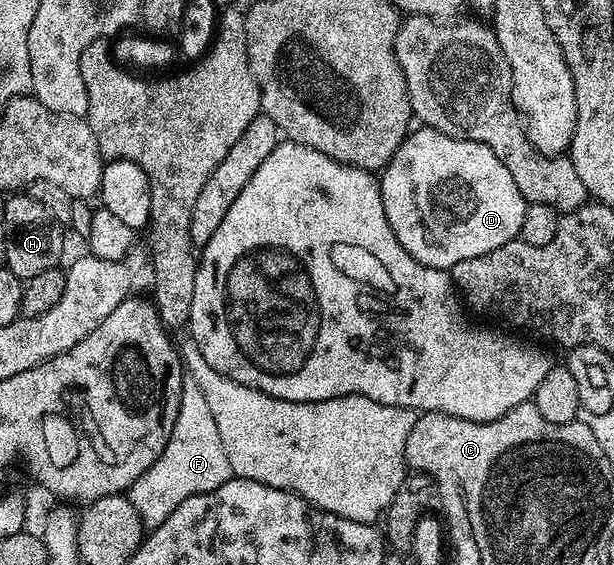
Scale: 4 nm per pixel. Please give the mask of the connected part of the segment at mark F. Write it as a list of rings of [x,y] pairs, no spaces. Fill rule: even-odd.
[[[185,377],[178,420],[174,420],[174,432],[170,432],[170,440],[166,440],[162,456],[158,456],[158,460],[154,460],[154,464],[150,464],[150,468],[146,468],[146,472],[134,480],[134,484],[126,491],[126,497],[130,504],[134,504],[145,531],[151,532],[166,524],[166,516],[170,516],[170,512],[174,512],[182,500],[214,492],[214,488],[222,488],[222,484],[233,477],[230,460],[226,460],[226,448],[222,448],[222,436],[218,436],[218,427],[206,395],[192,378]]]

